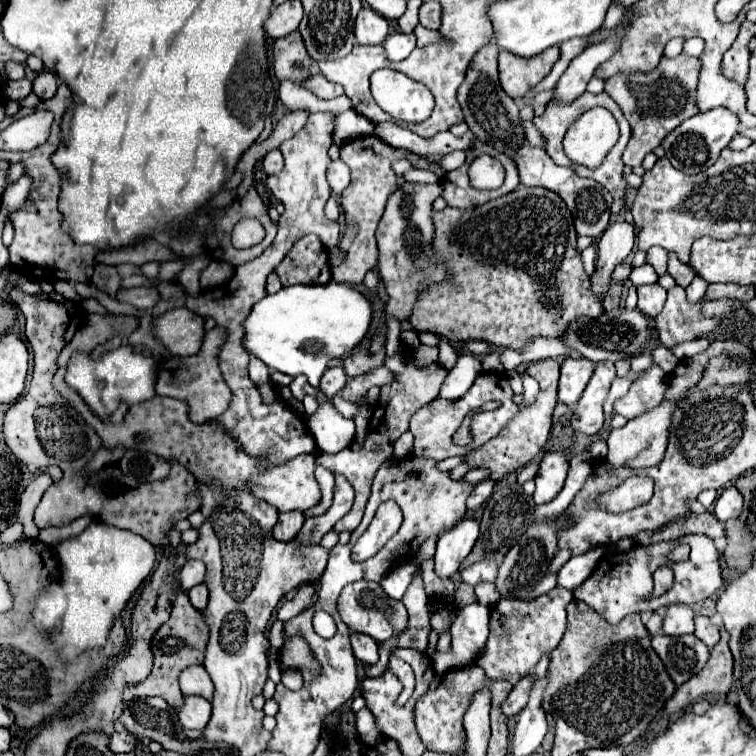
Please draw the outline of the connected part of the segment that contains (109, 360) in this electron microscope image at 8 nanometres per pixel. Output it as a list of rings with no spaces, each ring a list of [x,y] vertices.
[[[122,346],[118,350],[112,350],[108,354],[104,354],[100,360],[90,360],[88,354],[84,352],[76,352],[70,362],[68,362],[68,372],[66,372],[66,382],[78,390],[78,394],[90,402],[90,408],[102,416],[104,420],[116,410],[116,406],[120,404],[120,400],[128,402],[128,406],[136,404],[136,402],[144,402],[150,400],[156,392],[154,392],[154,384],[157,381],[158,361],[151,356],[142,356],[142,354],[134,354],[132,346]]]

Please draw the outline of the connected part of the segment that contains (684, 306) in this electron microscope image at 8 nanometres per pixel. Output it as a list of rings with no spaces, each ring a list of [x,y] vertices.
[[[674,286],[668,290],[668,298],[666,298],[666,304],[662,308],[662,312],[652,318],[654,320],[654,332],[658,334],[662,346],[666,346],[668,350],[672,350],[676,344],[682,344],[682,342],[688,342],[688,340],[698,340],[698,338],[710,338],[710,340],[716,340],[718,336],[722,336],[724,332],[730,332],[730,330],[736,330],[738,328],[738,316],[736,316],[736,310],[730,310],[726,314],[720,314],[720,316],[704,316],[702,308],[704,308],[704,302],[708,298],[704,296],[700,302],[688,302],[686,298],[686,290],[682,286]]]

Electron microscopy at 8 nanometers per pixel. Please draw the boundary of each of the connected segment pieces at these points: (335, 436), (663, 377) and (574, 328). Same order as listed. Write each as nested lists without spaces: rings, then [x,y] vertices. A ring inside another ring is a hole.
[[[318,396],[318,404],[320,408],[314,414],[306,414],[306,424],[314,434],[316,446],[328,454],[348,448],[354,440],[354,422],[346,420],[328,396]]]
[[[652,364],[648,370],[642,372],[638,380],[634,380],[628,394],[614,402],[614,412],[626,416],[628,420],[632,416],[640,416],[642,412],[654,408],[664,398],[666,388],[668,374],[660,366]]]
[[[614,308],[610,312],[602,312],[598,318],[578,316],[566,326],[562,334],[562,342],[566,346],[578,350],[584,358],[592,362],[600,362],[600,360],[616,362],[618,360],[616,372],[620,376],[624,376],[624,370],[630,370],[626,356],[634,356],[636,352],[640,352],[640,348],[646,344],[646,338],[648,338],[648,318],[642,316],[642,312],[638,310],[626,310],[626,308]]]

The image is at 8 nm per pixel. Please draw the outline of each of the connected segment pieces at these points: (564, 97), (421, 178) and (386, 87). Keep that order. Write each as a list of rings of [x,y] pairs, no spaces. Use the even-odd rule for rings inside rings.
[[[612,36],[600,44],[588,46],[582,54],[578,54],[570,62],[566,72],[560,76],[560,80],[554,86],[552,100],[556,100],[556,104],[570,104],[576,98],[580,98],[586,90],[588,80],[594,74],[594,68],[604,60],[608,60],[616,50],[618,50],[618,36]]]
[[[408,170],[402,174],[406,182],[436,182],[438,176],[434,176],[432,172],[424,172],[424,170]]]
[[[378,70],[370,78],[371,94],[376,103],[395,120],[419,123],[434,108],[430,90],[396,70]]]

